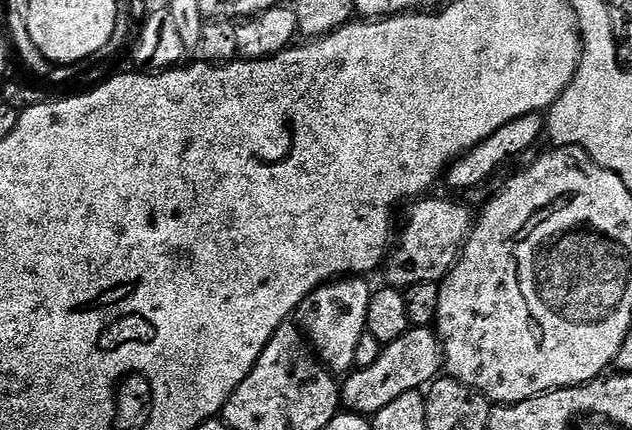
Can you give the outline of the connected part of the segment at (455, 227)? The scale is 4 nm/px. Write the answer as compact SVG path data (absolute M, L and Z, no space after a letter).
M422 197L412 204L413 212L401 235L401 244L397 252L395 247L388 260L388 282L398 289L413 287L416 283L440 284L444 281L461 258L475 226L475 215L467 206L451 199L429 198L433 197Z

